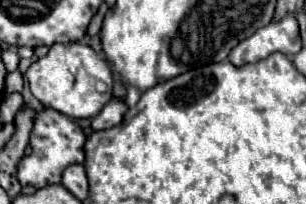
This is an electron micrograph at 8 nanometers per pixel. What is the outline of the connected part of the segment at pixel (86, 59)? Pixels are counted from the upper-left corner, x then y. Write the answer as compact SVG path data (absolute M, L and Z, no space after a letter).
M53 44L49 52L27 70L31 94L45 106L69 118L93 118L111 100L113 74L103 56L87 44Z

